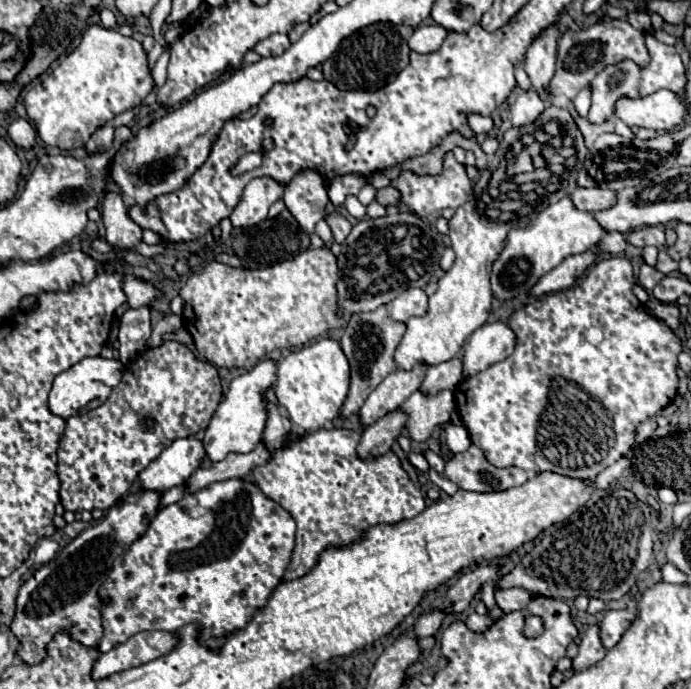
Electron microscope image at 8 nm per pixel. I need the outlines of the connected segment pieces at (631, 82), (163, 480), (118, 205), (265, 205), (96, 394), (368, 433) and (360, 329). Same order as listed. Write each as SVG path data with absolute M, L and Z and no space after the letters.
M621 61L603 69L593 81L593 103L587 119L591 123L603 123L613 117L613 105L621 95L639 97L641 69L633 61Z
M197 437L175 439L151 465L139 475L143 489L169 491L191 477L191 473L207 459L203 441Z
M107 191L101 199L101 219L105 223L105 239L117 247L133 247L141 241L141 227L131 221L129 205L121 199L119 193Z
M271 177L251 179L241 193L239 205L229 217L231 223L235 227L251 227L267 219L269 207L283 197L283 189L285 185L279 185L279 181L271 181Z
M85 357L67 371L59 373L53 381L53 387L49 391L49 409L51 413L69 419L73 415L83 415L107 401L113 387L121 381L123 365L117 359L105 359L105 357Z
M393 409L385 413L379 421L369 425L361 435L361 443L357 449L359 457L371 459L389 451L391 443L399 437L401 429L405 427L405 421L407 421L407 413L403 413L401 409Z
M381 305L379 309L375 309L371 313L351 315L349 325L345 327L345 333L341 337L343 353L347 355L349 365L351 365L351 387L349 387L347 399L341 407L343 417L349 417L349 415L357 413L363 407L369 393L395 369L393 353L395 353L403 333L405 333L405 325L399 323L399 321L391 321L387 305Z

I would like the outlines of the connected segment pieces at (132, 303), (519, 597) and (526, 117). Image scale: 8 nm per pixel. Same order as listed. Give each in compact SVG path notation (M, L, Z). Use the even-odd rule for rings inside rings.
M127 275L125 277L125 283L123 283L123 291L127 295L127 303L129 307L137 309L137 307L143 307L143 305L149 305L153 297L157 297L157 289L133 275Z
M501 589L501 591L495 591L495 601L499 605L499 609L503 613L511 613L511 611L525 611L527 609L527 603L529 603L531 595L523 589Z
M529 89L529 91L523 91L517 101L511 105L509 109L509 119L513 121L513 125L529 125L533 123L545 109L545 103L543 99L537 95L535 89Z

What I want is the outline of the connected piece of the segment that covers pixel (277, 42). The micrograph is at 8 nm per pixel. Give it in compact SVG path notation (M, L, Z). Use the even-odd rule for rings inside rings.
M271 35L259 43L255 43L253 51L259 55L259 57L271 57L271 55L279 55L283 53L287 47L289 47L289 39L287 35Z

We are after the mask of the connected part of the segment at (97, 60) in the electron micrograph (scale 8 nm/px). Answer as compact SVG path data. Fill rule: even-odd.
M91 25L83 35L81 45L75 51L71 51L51 73L45 73L25 93L25 109L43 143L59 149L79 149L107 121L111 121L125 109L141 103L151 93L151 89L153 77L147 67L147 53L143 51L141 43L137 43L133 37L123 37L115 29Z

